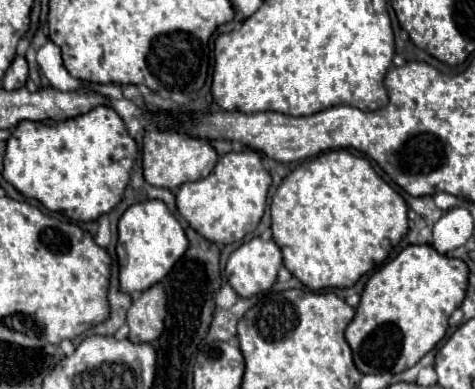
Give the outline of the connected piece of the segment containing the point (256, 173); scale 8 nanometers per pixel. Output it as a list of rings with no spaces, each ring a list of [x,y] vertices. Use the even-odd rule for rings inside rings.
[[[231,151],[219,159],[209,177],[193,183],[183,183],[179,187],[175,195],[177,211],[203,239],[217,245],[229,245],[241,241],[247,233],[257,229],[267,205],[269,185],[271,177],[263,169],[257,151]]]

